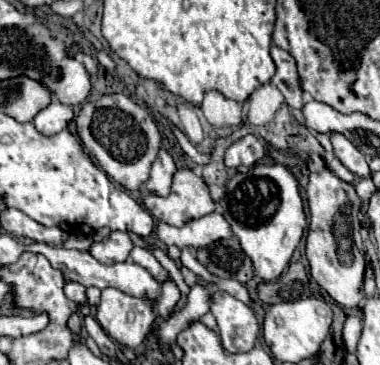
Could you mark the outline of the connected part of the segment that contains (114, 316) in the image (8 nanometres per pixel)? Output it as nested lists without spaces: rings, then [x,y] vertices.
[[[104,289],[96,319],[120,345],[140,347],[156,321],[156,301],[146,301],[138,297],[130,297],[118,289]]]

